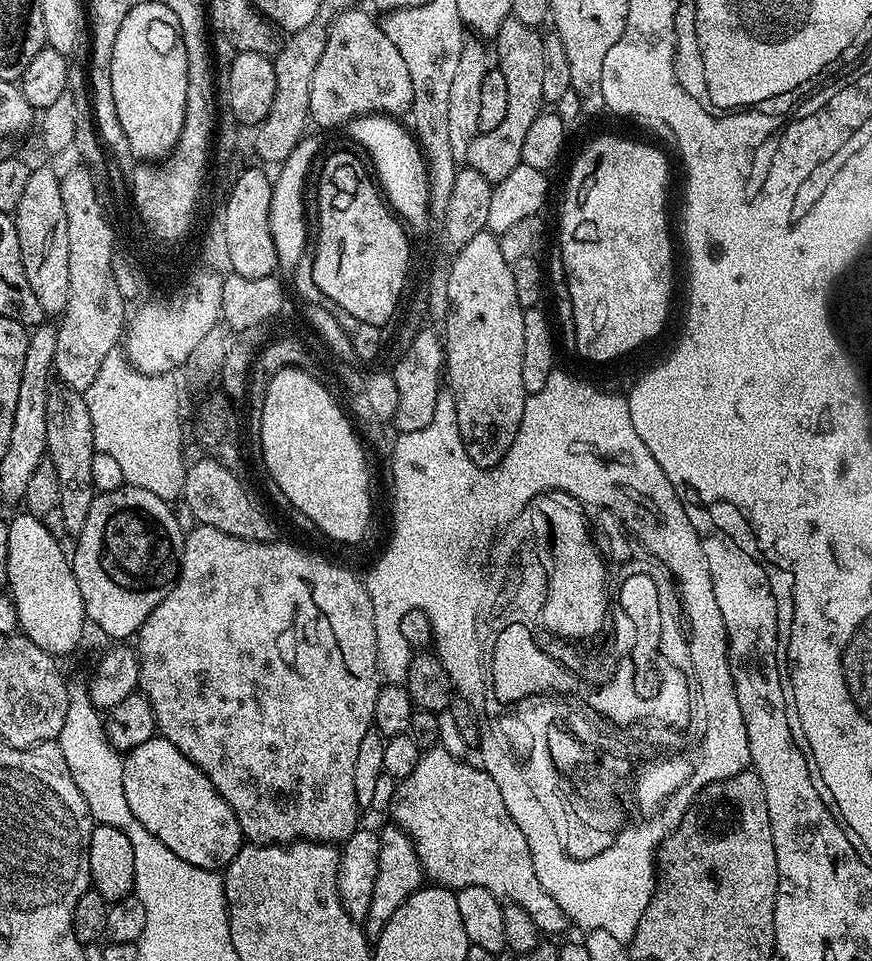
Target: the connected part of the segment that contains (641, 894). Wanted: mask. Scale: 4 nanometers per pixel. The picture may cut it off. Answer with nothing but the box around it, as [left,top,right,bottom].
[478,735,658,944]

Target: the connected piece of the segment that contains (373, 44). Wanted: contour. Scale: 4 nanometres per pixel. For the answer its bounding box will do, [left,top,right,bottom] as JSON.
[308,6,414,128]

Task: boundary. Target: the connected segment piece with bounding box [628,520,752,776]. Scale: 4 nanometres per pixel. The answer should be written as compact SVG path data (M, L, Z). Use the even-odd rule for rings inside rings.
M636 520L628 527L640 532L644 540L648 540L648 548L661 556L680 576L680 588L684 588L684 604L688 604L687 613L693 617L691 627L693 637L692 658L696 662L704 684L704 704L708 704L708 721L710 730L702 737L704 752L708 756L716 755L716 760L724 764L724 776L733 776L745 771L751 765L750 742L746 738L746 718L742 718L742 706L738 706L738 694L734 690L734 678L730 674L728 661L728 635L726 624L721 621L718 608L708 608L708 592L714 592L714 578L700 576L700 560L706 560L702 554L702 542L698 538L698 530L689 528L660 528L652 526L646 520ZM692 608L698 608L692 612Z

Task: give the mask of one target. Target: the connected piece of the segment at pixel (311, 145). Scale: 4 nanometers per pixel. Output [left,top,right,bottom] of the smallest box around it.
[270,134,320,273]

